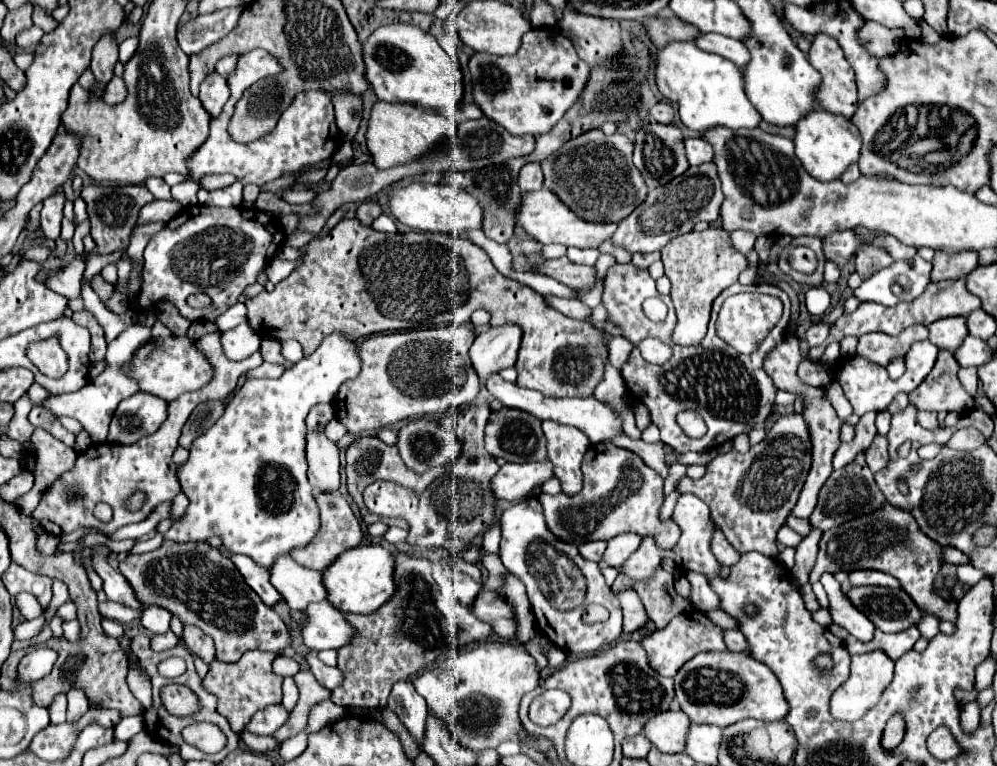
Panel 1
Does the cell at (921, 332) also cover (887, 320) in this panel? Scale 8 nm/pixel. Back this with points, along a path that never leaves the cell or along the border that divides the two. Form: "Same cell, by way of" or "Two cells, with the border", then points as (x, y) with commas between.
Two cells, with the border (858, 338), (865, 336), (867, 333), (874, 332), (886, 333), (890, 336), (897, 336), (900, 335), (905, 329), (908, 329), (913, 325), (927, 326)

